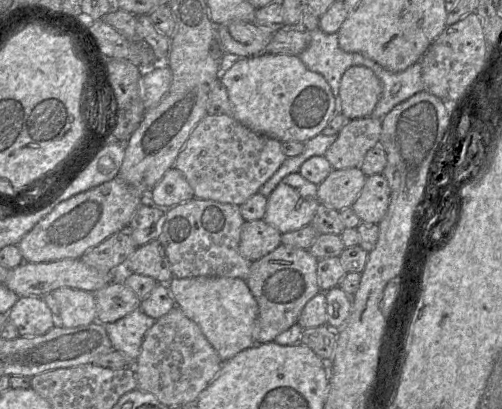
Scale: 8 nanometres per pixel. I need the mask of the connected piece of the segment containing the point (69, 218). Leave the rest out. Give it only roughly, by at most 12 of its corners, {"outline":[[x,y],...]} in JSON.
{"outline":[[119,177],[57,205],[23,262],[81,258],[127,229],[144,194]]}

